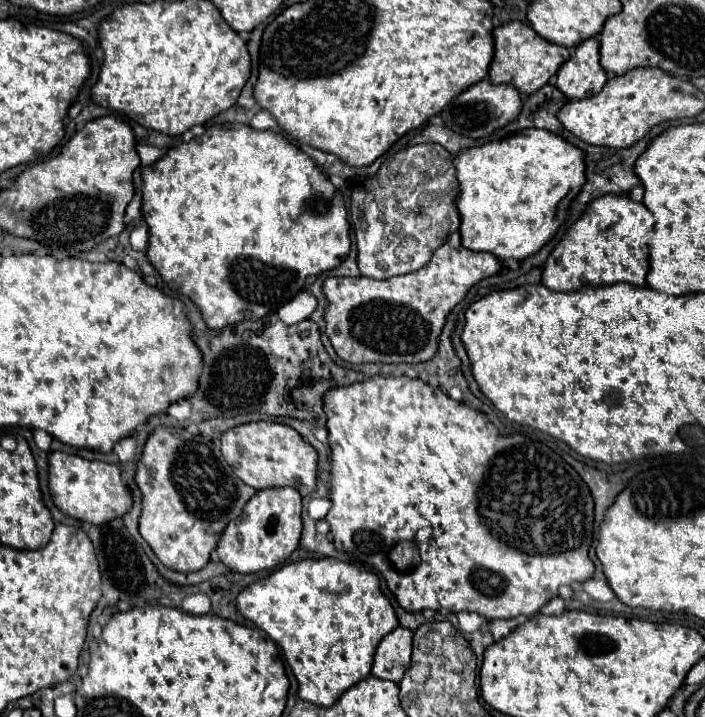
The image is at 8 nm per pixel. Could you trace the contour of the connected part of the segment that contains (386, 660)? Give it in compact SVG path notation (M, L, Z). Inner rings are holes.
M398 626L380 642L374 654L372 674L376 678L400 684L404 672L410 666L410 658L412 658L412 632L408 628Z

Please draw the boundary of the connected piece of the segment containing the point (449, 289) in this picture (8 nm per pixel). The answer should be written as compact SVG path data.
M452 234L450 240L434 252L426 268L412 274L390 280L366 276L328 278L324 282L324 294L328 298L328 310L324 314L326 334L336 354L352 364L418 364L432 360L438 352L440 334L450 310L464 300L474 284L500 270L502 264L498 258L488 252L466 250L458 234Z

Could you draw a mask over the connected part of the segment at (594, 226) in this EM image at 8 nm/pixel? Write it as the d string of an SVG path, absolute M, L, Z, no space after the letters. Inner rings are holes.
M606 194L586 208L586 214L572 224L544 264L542 284L554 292L576 292L584 286L604 286L626 282L638 288L646 286L650 264L648 244L652 242L654 216L644 204L628 196Z

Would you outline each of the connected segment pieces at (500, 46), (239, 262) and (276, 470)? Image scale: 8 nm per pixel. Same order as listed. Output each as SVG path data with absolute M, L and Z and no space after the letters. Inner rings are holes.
M502 24L500 28L494 28L494 60L490 64L488 78L492 84L512 84L520 90L520 94L530 96L550 82L566 58L570 58L568 48L540 38L530 24Z
M214 124L202 136L196 136L190 142L170 148L164 158L160 158L148 168L142 168L142 180L144 180L142 214L150 228L150 240L146 252L148 260L160 272L164 282L168 282L172 288L178 288L182 294L186 294L200 306L202 318L210 328L216 330L230 324L238 324L242 320L260 320L262 316L276 312L280 306L290 302L298 292L302 292L308 276L318 276L326 270L338 268L346 260L352 246L344 194L328 180L328 176L320 170L320 166L312 158L308 158L308 154L304 154L298 146L288 142L280 132L256 130L246 124Z
M250 422L230 428L222 434L222 454L234 468L236 476L256 488L296 488L300 496L308 496L316 490L318 476L318 452L308 444L294 428L280 422Z

